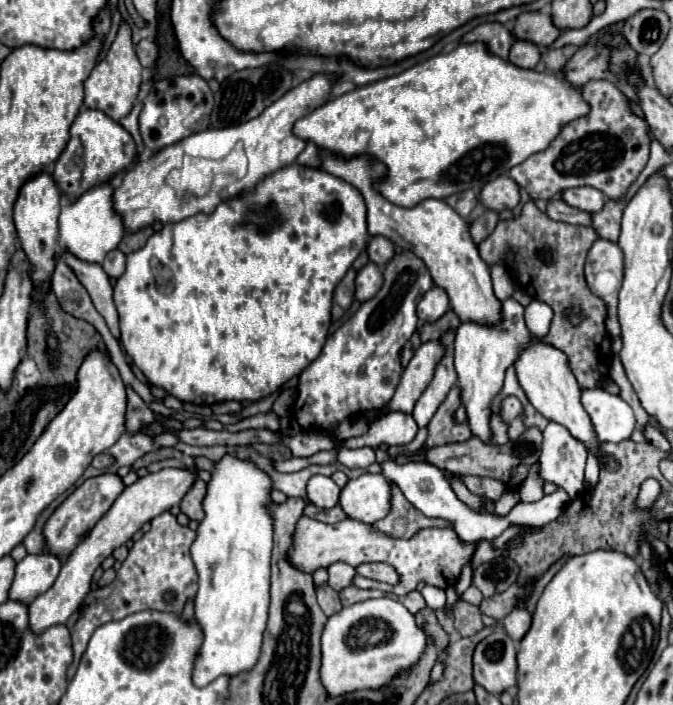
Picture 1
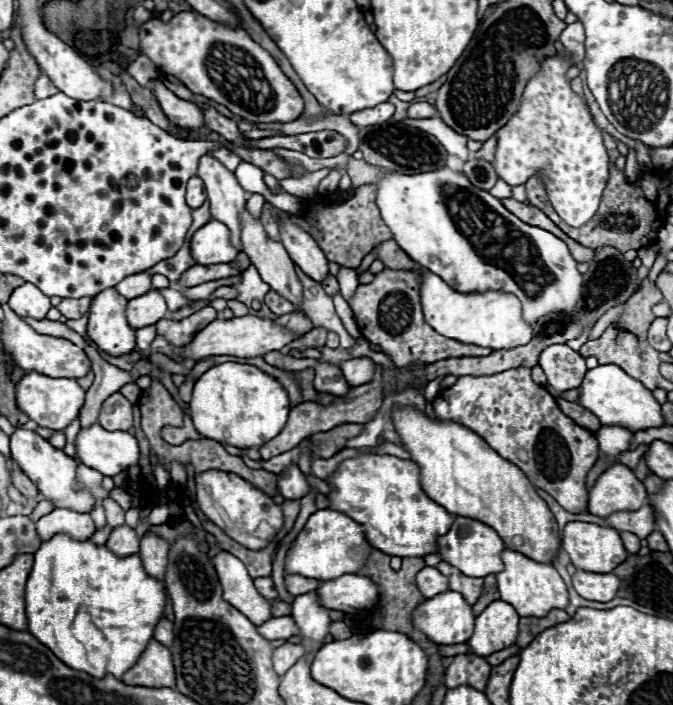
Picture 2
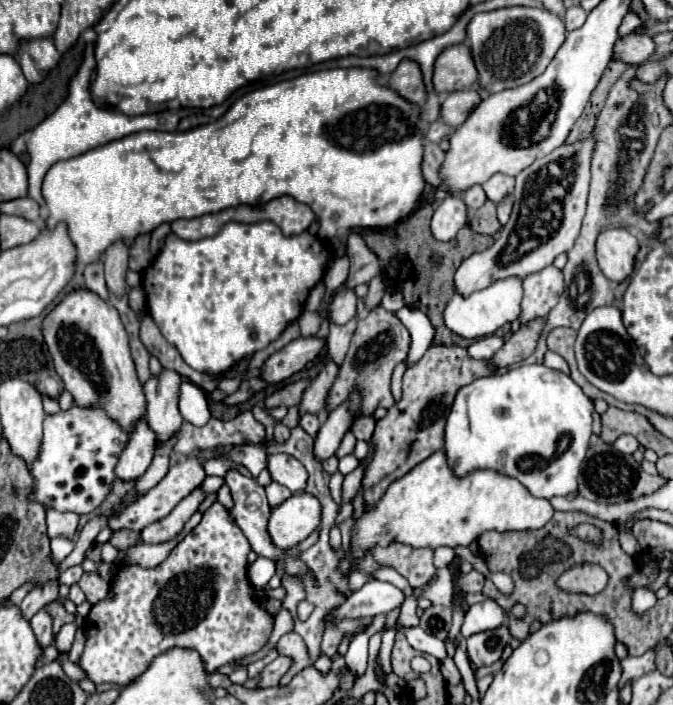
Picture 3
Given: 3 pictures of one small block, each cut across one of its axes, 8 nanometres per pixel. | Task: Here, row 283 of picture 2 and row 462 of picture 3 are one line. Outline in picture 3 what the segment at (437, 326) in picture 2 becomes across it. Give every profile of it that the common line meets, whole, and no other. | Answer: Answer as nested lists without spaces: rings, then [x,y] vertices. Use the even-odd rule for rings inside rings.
[[[440,450],[414,466],[402,478],[394,480],[374,506],[364,508],[362,516],[352,526],[350,548],[344,558],[340,558],[338,572],[342,576],[350,576],[356,562],[376,546],[386,548],[392,542],[432,550],[438,546],[468,546],[490,530],[538,530],[548,524],[552,514],[554,508],[548,500],[530,496],[530,492],[510,476],[500,476],[498,472],[488,470],[476,470],[464,478],[452,476],[446,466],[444,450]]]

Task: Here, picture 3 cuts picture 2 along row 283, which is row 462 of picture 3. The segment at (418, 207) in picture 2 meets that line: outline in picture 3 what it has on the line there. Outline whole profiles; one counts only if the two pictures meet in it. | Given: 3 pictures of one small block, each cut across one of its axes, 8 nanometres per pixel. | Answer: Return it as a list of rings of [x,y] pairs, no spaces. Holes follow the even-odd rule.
[[[532,364],[460,388],[446,420],[444,452],[458,478],[474,468],[494,470],[516,478],[536,498],[552,498],[578,494],[578,474],[590,434],[592,400],[570,376]]]

